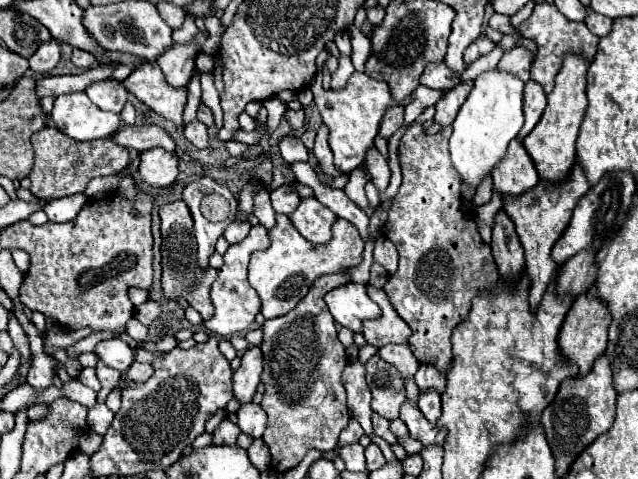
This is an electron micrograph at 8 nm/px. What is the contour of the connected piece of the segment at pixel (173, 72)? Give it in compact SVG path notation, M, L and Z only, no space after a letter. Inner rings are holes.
M199 30L197 36L193 38L191 44L175 44L171 50L167 50L161 58L159 58L159 66L167 78L167 82L171 82L171 86L185 86L195 70L195 58L197 54L203 50L203 44L207 40L207 32Z

